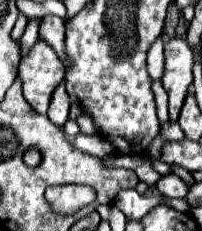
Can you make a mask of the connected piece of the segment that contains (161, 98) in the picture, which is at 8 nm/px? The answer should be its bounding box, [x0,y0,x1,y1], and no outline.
[153,80,167,122]

